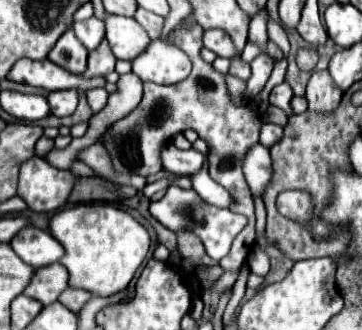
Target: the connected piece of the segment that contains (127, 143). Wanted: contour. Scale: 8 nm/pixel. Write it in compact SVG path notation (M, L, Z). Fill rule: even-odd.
M198 25L184 27L176 31L176 45L186 51L190 57L192 73L188 79L176 83L176 85L154 85L154 83L144 83L144 97L140 105L126 115L124 119L116 121L108 131L102 135L102 143L106 143L106 149L112 157L112 163L116 171L122 173L136 173L142 177L152 177L162 171L162 161L160 161L160 147L166 145L174 135L194 129L200 139L208 143L208 173L210 177L220 183L224 189L230 191L234 197L234 203L230 205L230 211L242 213L248 219L248 225L242 229L242 233L236 235L232 249L220 261L220 266L226 271L215 282L210 291L222 293L226 287L232 287L236 281L236 271L246 263L248 253L252 252L256 241L256 216L252 193L248 189L248 183L242 173L242 159L250 145L258 143L260 127L264 125L262 117L250 109L248 105L234 105L226 87L226 75L218 73L210 63L206 63L200 57L202 45L202 29Z

